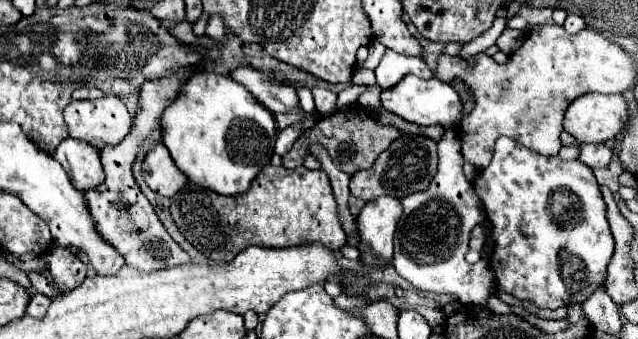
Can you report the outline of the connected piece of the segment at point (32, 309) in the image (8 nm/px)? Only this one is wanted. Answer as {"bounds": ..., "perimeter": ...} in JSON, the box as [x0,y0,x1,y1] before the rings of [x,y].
{"bounds":[27,294,51,318],"perimeter":[[[33,294],[29,306],[27,306],[27,314],[33,316],[33,318],[43,318],[47,308],[49,308],[51,300],[45,296],[45,294]]]}

